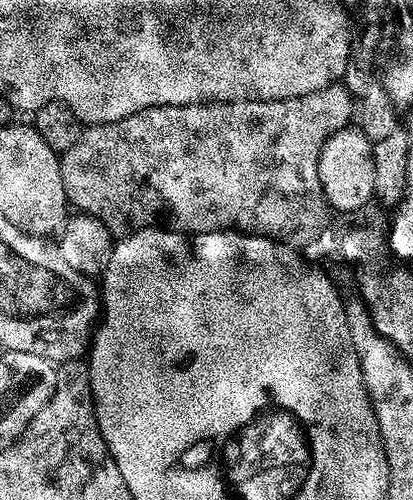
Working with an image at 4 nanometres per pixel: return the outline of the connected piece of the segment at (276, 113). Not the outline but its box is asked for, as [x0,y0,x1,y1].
[61,82,353,249]

